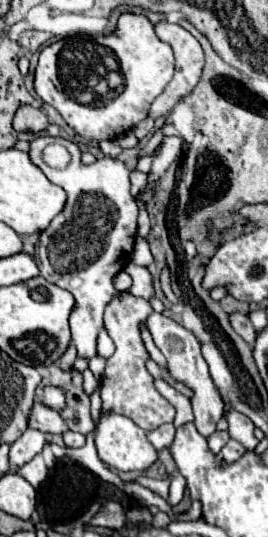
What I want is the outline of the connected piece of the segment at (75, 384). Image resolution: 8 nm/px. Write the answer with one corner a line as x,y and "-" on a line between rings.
58,364
46,366
46,372
48,374
42,378
38,390
44,388
44,384
56,384
56,388
64,388
66,406
60,410
60,416
64,418
70,430
90,434
94,430
94,422
90,416
90,398
82,386
82,372
74,368
62,370

